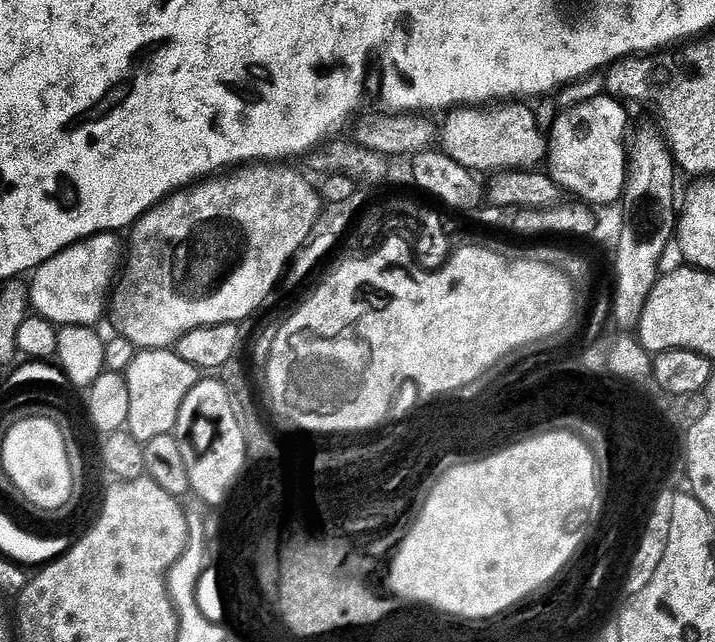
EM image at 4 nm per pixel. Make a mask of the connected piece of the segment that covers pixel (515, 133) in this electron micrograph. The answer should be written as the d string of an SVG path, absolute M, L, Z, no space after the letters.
M500 102L495 106L460 106L449 111L444 120L444 129L439 129L438 140L442 143L442 150L454 162L466 166L477 174L495 174L513 170L532 170L545 163L548 154L549 137L540 129L536 116L527 108L524 102Z

